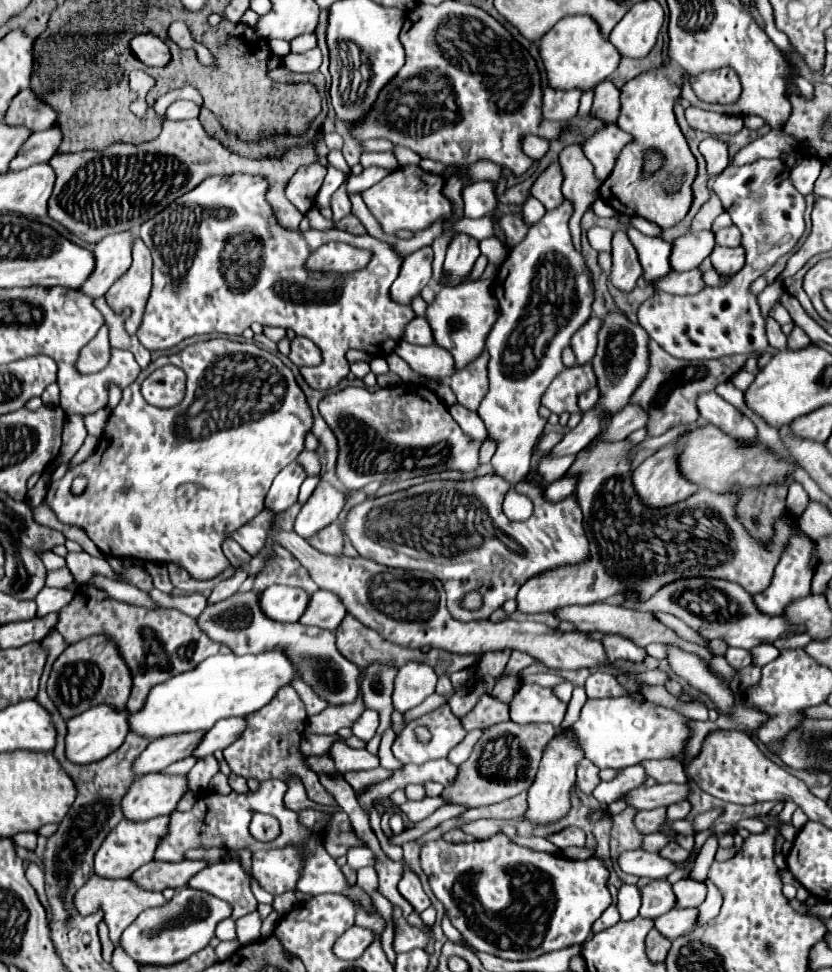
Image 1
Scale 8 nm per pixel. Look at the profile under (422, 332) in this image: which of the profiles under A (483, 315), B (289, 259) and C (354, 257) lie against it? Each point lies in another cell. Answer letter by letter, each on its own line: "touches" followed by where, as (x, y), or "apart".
A: touches (430, 329)
B: touches (405, 328)
C: apart

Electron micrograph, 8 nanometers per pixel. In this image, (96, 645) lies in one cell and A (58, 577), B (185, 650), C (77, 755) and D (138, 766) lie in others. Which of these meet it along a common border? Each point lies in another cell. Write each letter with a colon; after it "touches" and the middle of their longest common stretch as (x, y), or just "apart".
A: apart
B: touches (119, 655)
C: touches (96, 705)
D: apart

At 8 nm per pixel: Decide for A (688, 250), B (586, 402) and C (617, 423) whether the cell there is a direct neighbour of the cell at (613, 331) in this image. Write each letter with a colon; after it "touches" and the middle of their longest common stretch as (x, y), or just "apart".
A: apart
B: touches (595, 402)
C: touches (617, 412)

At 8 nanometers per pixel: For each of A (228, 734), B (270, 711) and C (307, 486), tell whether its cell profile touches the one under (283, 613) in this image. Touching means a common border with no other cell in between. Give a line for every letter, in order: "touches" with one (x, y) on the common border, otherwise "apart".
A: apart
B: apart
C: apart

